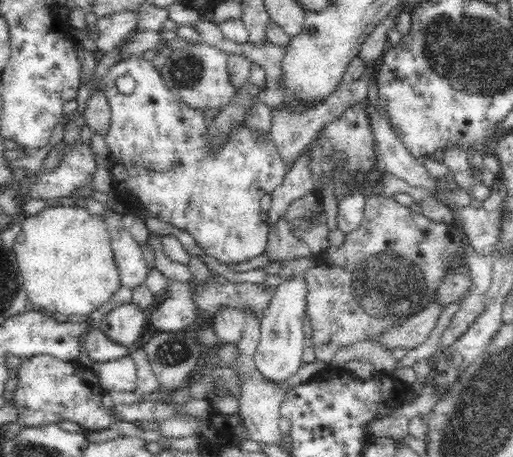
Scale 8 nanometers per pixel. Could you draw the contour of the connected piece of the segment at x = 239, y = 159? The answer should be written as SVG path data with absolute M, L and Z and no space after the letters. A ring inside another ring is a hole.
M144 52L138 54L138 56L128 56L128 58L120 59L103 74L99 81L98 89L105 93L111 108L111 123L109 124L108 132L104 134L104 138L109 151L107 168L110 173L112 189L117 199L128 207L128 211L132 208L135 214L142 212L142 210L150 212L155 220L159 222L164 220L164 222L172 224L175 228L188 232L188 234L196 240L198 246L204 250L204 254L217 259L222 264L236 265L265 253L270 227L266 222L262 222L261 214L263 211L260 208L260 199L265 194L274 192L276 188L283 183L283 178L286 176L288 170L288 166L284 162L283 156L278 152L274 141L271 139L270 133L259 132L260 128L250 127L243 121L242 124L238 124L238 126L228 134L226 140L222 140L222 142L211 142L211 140L209 140L208 130L210 120L204 116L204 110L189 106L183 99L168 88L168 85L164 84L161 72L154 67L152 60L144 57L143 53ZM124 75L132 76L136 82L134 92L130 95L120 93L116 87L116 79Z

